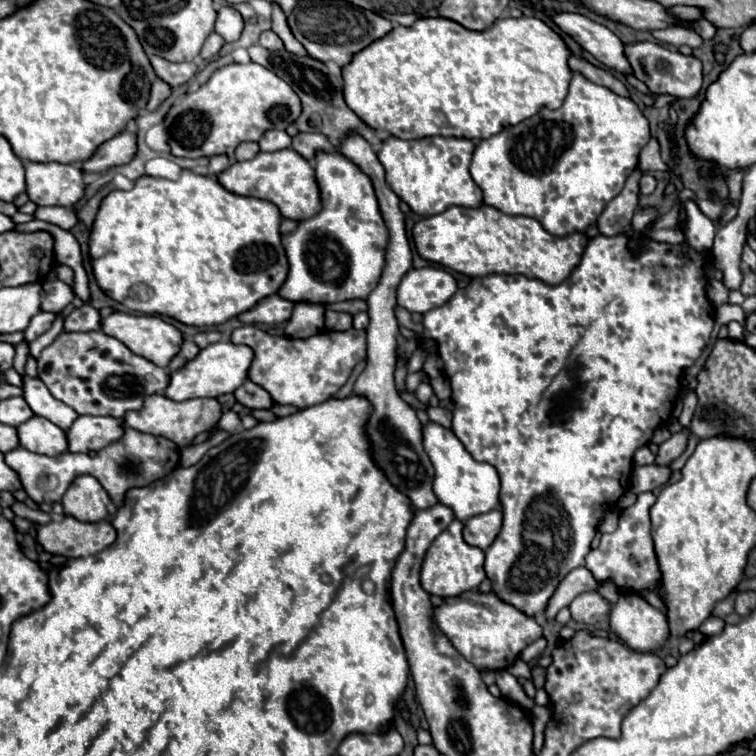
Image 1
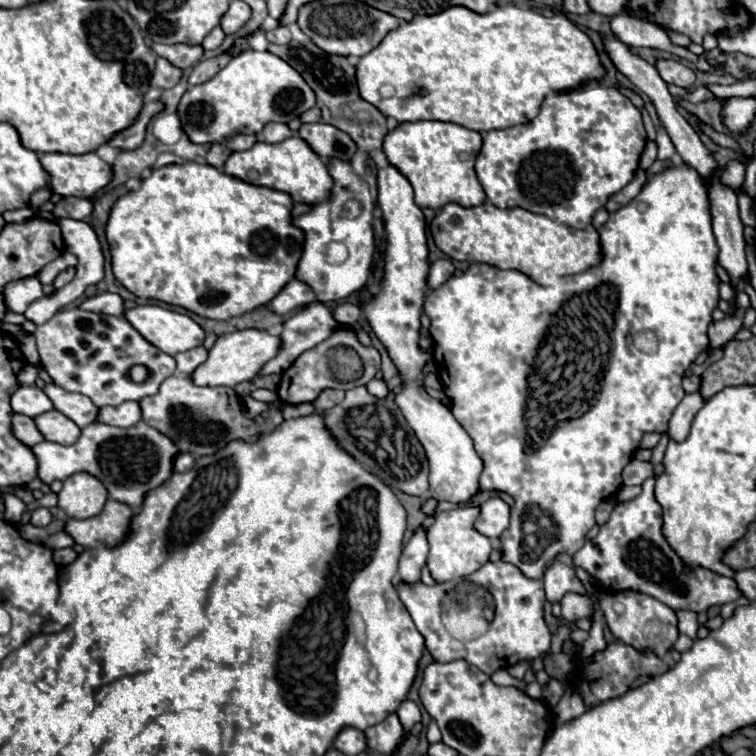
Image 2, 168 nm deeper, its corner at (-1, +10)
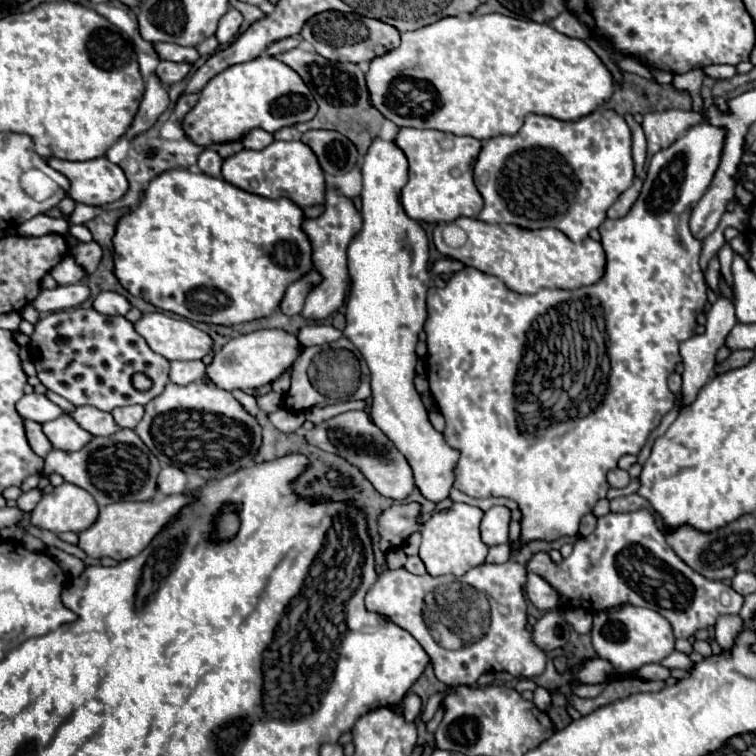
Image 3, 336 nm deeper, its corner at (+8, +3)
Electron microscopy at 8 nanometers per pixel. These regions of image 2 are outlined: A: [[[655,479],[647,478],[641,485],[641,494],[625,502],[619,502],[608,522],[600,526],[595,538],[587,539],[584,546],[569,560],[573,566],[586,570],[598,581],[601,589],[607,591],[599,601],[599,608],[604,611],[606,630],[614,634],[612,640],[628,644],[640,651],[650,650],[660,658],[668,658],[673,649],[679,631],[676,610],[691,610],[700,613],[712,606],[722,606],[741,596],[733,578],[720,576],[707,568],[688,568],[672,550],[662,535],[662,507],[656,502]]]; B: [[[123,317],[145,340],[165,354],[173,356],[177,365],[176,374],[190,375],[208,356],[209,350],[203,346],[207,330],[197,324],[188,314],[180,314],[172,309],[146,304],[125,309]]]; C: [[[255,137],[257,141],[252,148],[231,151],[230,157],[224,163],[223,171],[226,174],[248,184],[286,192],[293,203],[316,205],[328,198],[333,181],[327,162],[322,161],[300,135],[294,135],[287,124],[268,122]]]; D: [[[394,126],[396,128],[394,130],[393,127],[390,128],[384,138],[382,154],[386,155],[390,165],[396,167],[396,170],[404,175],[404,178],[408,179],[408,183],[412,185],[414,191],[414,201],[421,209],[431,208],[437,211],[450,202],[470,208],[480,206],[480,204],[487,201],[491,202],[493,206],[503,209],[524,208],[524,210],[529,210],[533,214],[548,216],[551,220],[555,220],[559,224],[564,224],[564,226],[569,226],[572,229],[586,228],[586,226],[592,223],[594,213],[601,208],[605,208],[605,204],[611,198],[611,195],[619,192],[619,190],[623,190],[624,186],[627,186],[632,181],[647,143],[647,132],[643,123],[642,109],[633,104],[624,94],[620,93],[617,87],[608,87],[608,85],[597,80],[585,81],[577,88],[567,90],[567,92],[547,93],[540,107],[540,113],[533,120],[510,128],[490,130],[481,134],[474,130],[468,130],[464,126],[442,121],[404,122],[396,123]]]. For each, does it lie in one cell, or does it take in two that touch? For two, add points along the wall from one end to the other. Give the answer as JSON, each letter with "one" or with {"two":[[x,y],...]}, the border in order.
{"A":{"two":[[607,593],[610,590],[631,589],[640,591],[659,599],[675,610]]},"B":{"two":[[202,345],[195,345],[190,349],[179,351],[173,357]]},"C":{"two":[[293,135],[279,142],[257,141]]},"D":{"two":[[482,134],[481,148],[475,157],[474,170],[487,200]]}}

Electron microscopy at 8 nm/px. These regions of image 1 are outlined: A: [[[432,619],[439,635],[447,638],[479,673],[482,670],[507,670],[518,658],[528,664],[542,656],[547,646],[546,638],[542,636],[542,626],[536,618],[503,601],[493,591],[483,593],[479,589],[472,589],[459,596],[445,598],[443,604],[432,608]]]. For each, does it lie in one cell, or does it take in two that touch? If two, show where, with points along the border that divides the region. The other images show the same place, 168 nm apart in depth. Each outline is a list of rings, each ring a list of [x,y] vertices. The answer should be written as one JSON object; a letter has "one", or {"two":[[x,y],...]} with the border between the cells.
{"A":{"two":[[542,636],[529,643],[518,654],[519,657]]}}

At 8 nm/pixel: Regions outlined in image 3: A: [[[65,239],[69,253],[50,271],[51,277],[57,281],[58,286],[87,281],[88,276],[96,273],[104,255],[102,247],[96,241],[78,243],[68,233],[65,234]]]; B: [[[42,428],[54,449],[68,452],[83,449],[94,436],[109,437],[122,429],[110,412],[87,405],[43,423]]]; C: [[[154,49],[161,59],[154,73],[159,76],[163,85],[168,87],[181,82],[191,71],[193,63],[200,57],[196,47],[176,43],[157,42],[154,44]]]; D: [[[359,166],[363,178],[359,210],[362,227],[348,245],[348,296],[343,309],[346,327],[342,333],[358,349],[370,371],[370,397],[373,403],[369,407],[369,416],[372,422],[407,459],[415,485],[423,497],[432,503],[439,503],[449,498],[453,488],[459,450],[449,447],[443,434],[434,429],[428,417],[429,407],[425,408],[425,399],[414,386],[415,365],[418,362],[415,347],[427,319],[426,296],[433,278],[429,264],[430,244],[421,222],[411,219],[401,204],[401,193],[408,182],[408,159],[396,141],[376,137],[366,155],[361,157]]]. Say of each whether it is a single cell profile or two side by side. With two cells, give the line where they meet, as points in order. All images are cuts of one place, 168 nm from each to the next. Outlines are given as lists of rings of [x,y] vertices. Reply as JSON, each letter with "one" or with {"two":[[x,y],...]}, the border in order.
{"A":{"two":[[69,253],[79,265],[87,276]]},"B":{"two":[[70,416],[82,426],[94,435]]},"C":{"two":[[161,60],[184,60],[192,64]]},"D":"one"}

